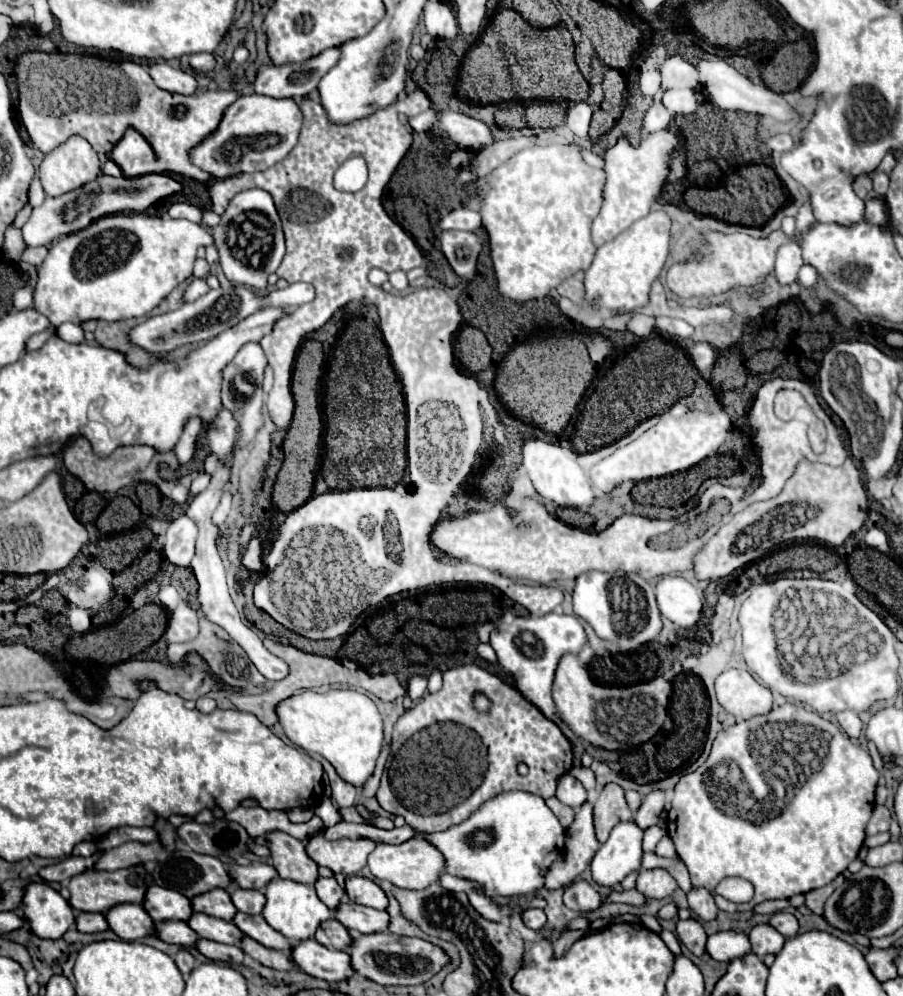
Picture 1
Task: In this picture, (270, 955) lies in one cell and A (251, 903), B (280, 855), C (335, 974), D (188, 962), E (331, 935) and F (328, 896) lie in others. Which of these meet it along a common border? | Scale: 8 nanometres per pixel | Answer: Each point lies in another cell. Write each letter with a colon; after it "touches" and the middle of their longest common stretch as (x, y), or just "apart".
A: apart
B: apart
C: touches (290, 959)
D: apart
E: apart
F: apart

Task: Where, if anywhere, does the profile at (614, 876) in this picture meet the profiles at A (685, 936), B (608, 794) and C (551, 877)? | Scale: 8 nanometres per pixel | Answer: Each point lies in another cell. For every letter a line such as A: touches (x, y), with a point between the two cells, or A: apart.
A: apart
B: touches (619, 821)
C: touches (594, 854)

